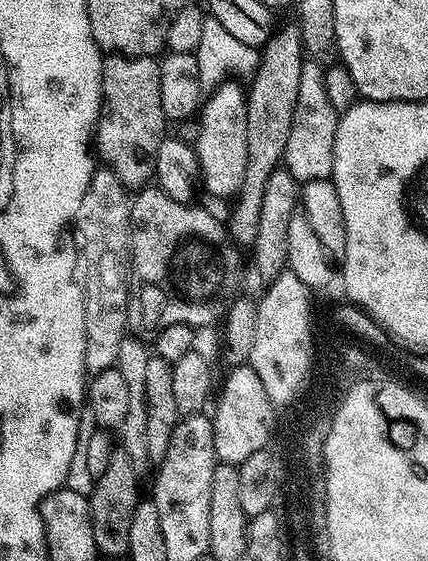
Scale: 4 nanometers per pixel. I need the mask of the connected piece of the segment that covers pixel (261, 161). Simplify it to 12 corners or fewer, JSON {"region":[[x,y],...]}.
{"region":[[279,25],[245,91],[247,170],[228,229],[253,244],[268,176],[283,165],[304,61]]}

